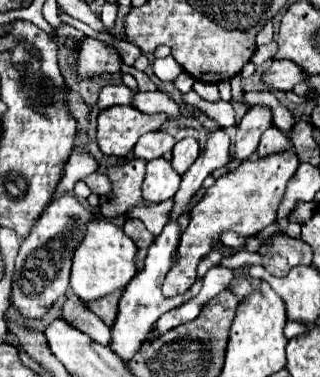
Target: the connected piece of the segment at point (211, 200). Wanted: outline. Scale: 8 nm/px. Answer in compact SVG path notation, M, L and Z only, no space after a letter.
M294 151L274 153L264 159L246 159L236 171L226 173L216 179L216 183L206 189L206 195L192 207L190 223L182 233L178 245L178 259L166 275L162 293L164 297L174 297L188 291L196 279L196 267L220 241L220 233L234 231L244 237L258 235L264 227L274 223L278 205L282 203L288 179L296 173L300 161Z

